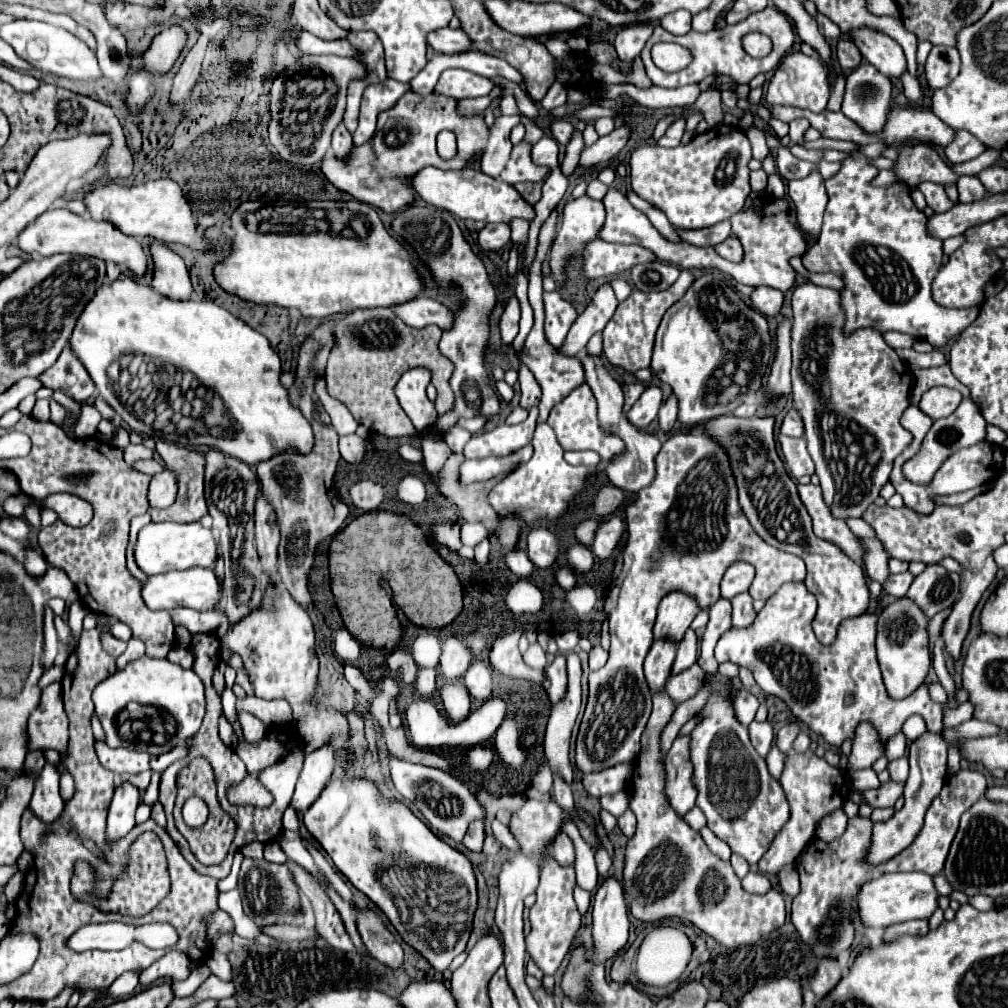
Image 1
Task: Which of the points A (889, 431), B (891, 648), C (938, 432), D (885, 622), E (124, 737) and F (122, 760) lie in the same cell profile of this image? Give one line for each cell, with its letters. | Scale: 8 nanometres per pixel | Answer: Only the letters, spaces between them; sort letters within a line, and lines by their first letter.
A
B D
C
E
F

